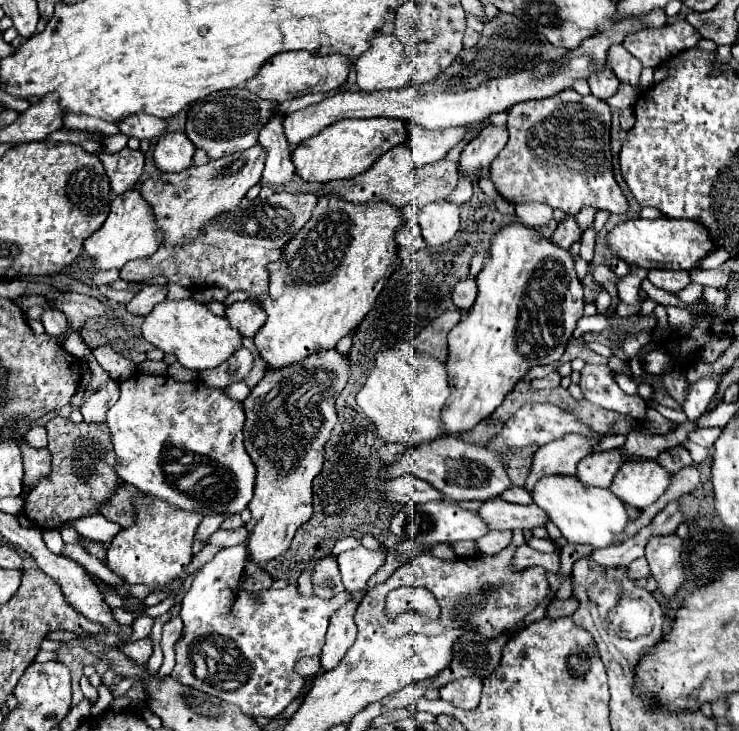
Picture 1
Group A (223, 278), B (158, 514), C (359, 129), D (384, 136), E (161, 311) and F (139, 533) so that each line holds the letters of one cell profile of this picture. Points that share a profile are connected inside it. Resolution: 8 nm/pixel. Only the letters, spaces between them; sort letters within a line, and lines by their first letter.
A
B F
C D
E

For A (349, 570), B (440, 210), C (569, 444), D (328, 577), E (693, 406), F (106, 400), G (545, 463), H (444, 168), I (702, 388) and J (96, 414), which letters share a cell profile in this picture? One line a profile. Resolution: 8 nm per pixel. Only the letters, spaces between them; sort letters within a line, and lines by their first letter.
A
B
C G
D
E I
F J
H

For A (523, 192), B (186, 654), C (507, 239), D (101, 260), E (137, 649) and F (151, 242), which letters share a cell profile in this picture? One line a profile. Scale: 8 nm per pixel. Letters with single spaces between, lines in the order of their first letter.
A
B
C
D F
E

